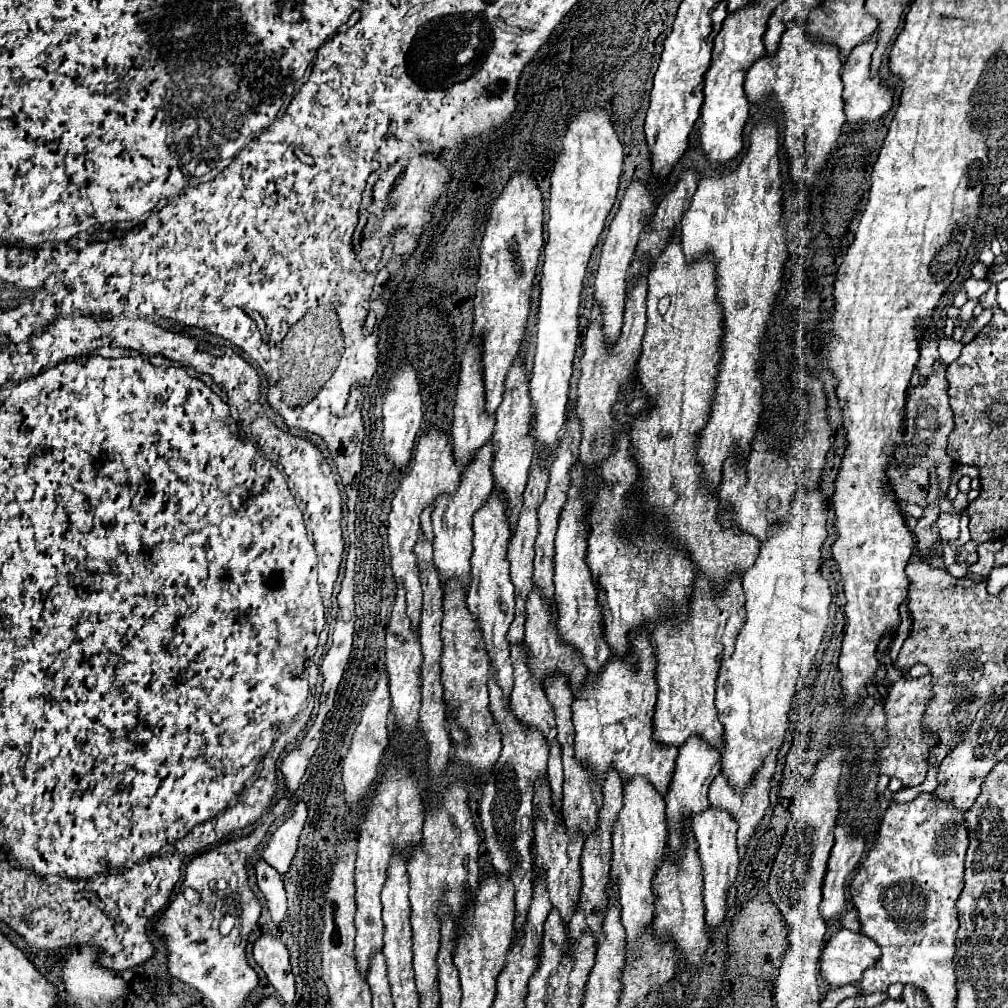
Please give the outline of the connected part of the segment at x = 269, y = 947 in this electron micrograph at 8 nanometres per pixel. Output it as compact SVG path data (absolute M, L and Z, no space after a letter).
M263 935L255 941L253 957L257 965L265 971L269 983L277 989L281 999L291 1005L295 1001L295 975L291 973L287 947L279 939Z

